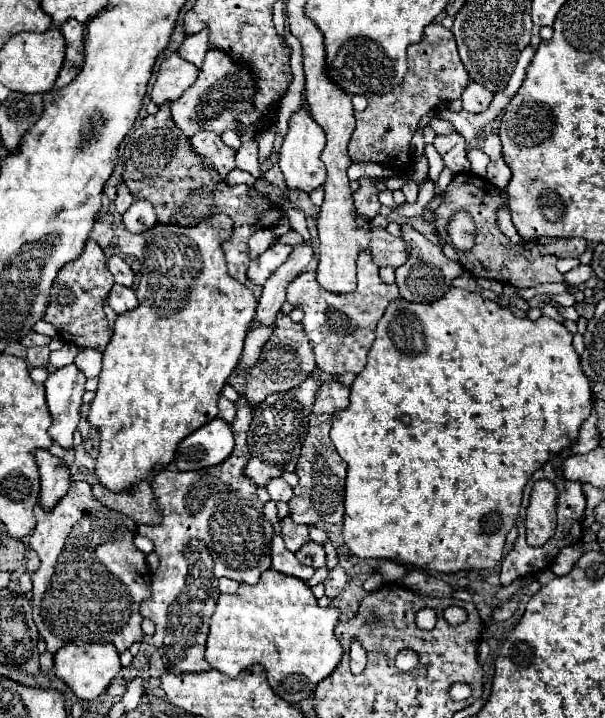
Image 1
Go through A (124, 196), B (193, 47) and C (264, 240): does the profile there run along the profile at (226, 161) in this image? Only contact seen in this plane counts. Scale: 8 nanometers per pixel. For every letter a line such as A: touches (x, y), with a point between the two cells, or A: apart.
A: apart
B: apart
C: apart

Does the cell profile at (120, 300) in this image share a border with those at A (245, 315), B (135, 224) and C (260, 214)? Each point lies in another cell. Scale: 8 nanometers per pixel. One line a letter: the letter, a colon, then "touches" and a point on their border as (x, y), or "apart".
A: touches (135, 307)
B: apart
C: apart

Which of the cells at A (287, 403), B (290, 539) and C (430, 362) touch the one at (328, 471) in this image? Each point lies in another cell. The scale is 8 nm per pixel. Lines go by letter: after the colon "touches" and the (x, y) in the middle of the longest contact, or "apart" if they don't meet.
A: touches (307, 424)
B: touches (296, 522)
C: touches (340, 455)

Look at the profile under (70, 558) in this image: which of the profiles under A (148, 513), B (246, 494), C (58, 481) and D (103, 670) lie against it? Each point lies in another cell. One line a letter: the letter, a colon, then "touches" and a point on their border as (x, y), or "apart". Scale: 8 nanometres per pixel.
A: touches (109, 507)
B: touches (145, 598)
C: touches (58, 500)
D: touches (87, 643)

